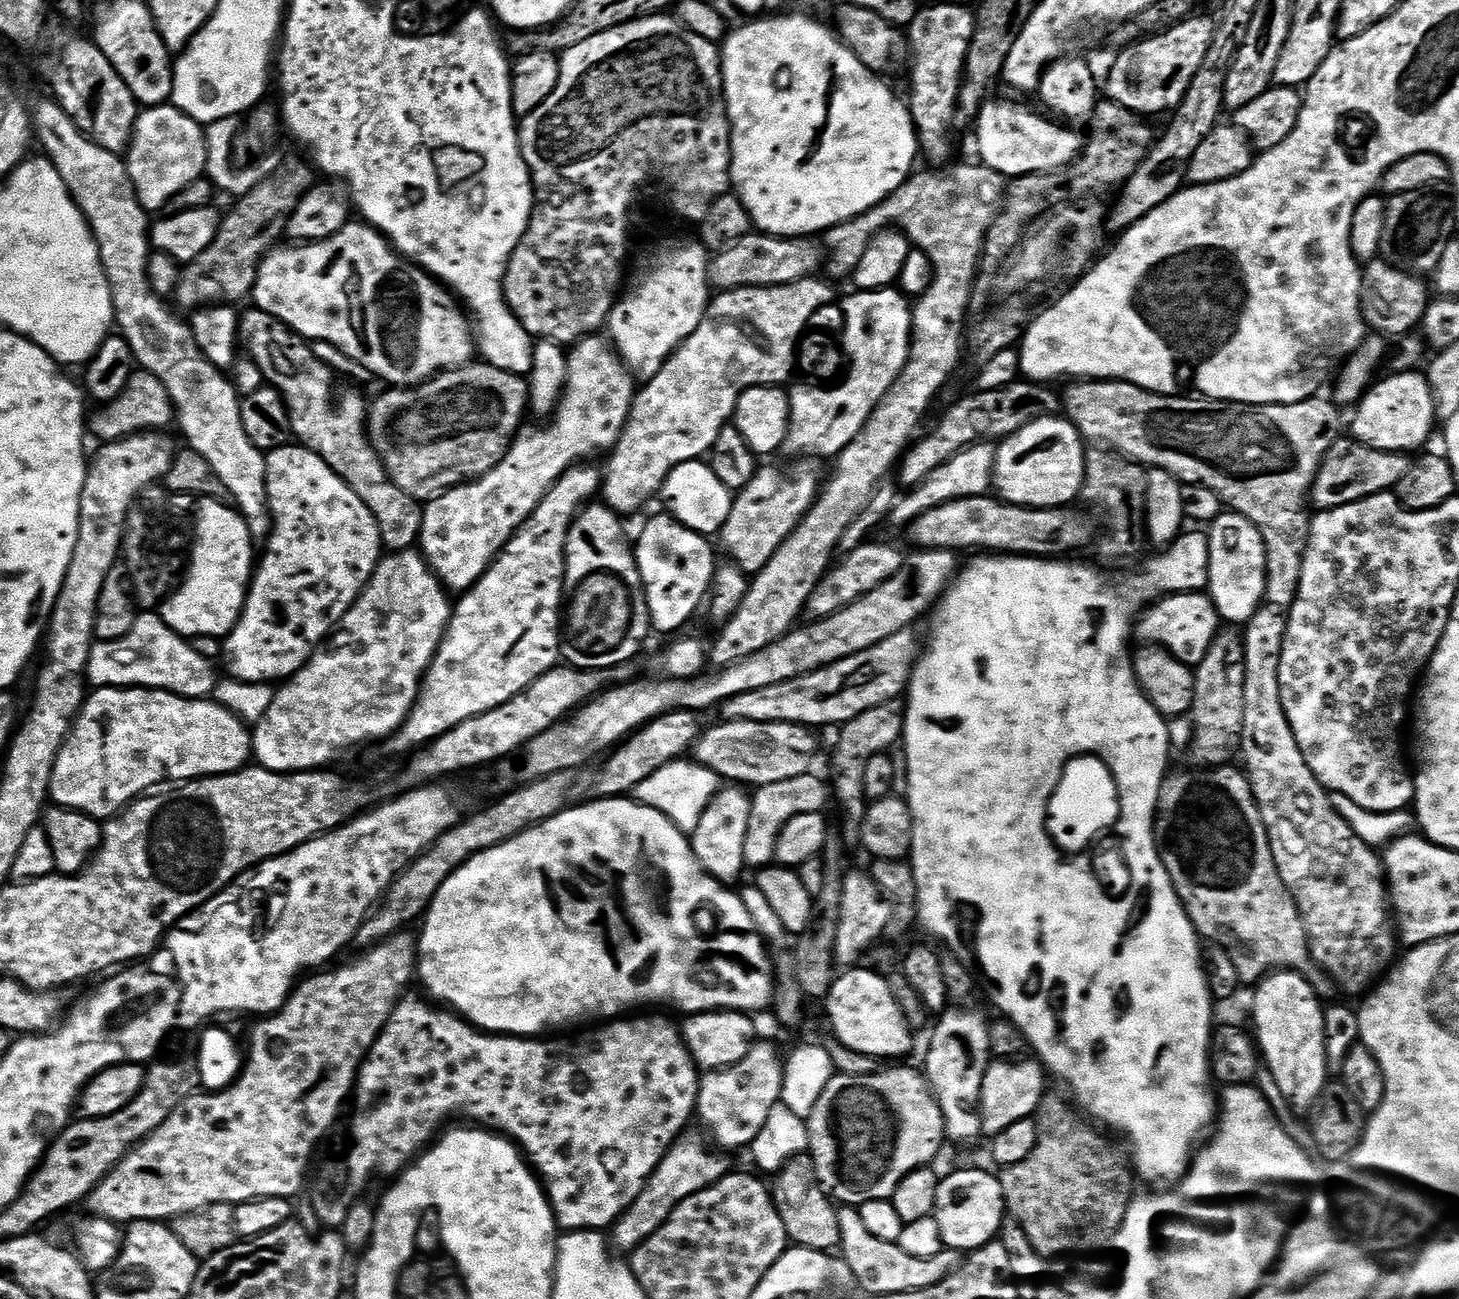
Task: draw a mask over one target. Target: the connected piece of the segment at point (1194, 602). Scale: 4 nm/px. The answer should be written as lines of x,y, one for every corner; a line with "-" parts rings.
1174,592
1149,603
1141,611
1135,625
1134,636
1141,645
1165,648
1171,656
1178,658
1187,668
1195,670
1206,658
1210,642
1222,630
1222,621
1211,596
1203,592

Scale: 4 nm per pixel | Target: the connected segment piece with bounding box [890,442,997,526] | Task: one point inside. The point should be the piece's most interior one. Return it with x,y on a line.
969,474

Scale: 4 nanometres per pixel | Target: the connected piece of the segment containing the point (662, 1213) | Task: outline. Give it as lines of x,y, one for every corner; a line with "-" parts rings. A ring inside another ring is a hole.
685,1131
678,1137
672,1149
664,1155
662,1162
654,1170
654,1174
650,1174
646,1186
642,1186
642,1194
634,1198
630,1207
612,1225
611,1243
615,1247
617,1244
625,1254
631,1253
639,1244
646,1242
646,1238
650,1238
650,1234
659,1230
665,1220
670,1218
672,1211
686,1198
706,1190
712,1184
719,1182
723,1176
728,1175
730,1165
722,1157
715,1156
715,1154
720,1155
715,1151
708,1152
709,1145
705,1137
699,1131
696,1131
697,1133
692,1131

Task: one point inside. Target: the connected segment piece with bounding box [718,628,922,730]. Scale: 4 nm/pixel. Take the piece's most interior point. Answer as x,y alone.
832,695

